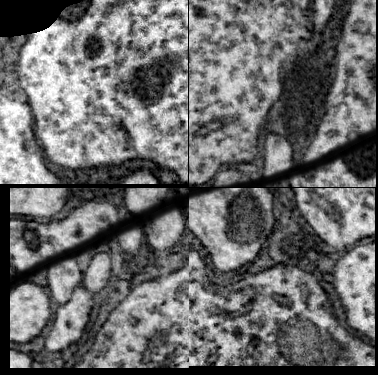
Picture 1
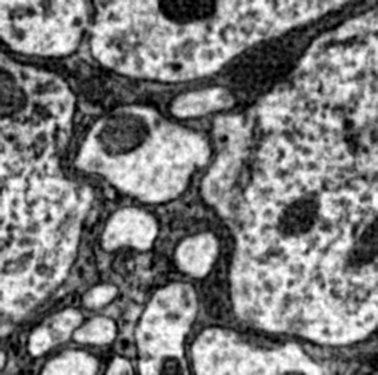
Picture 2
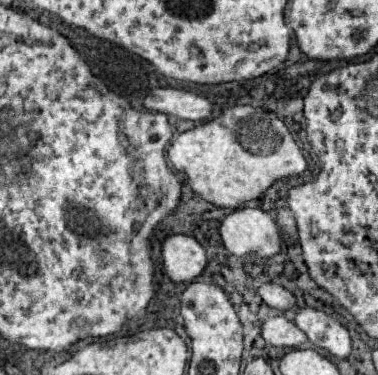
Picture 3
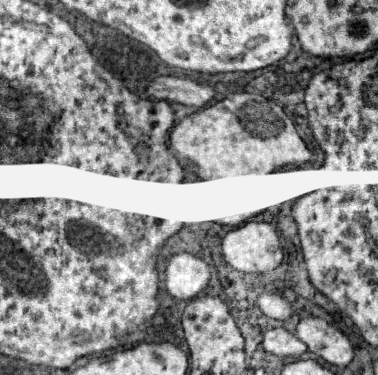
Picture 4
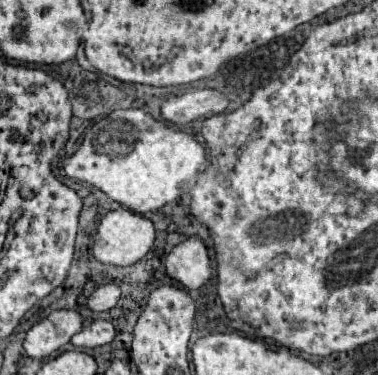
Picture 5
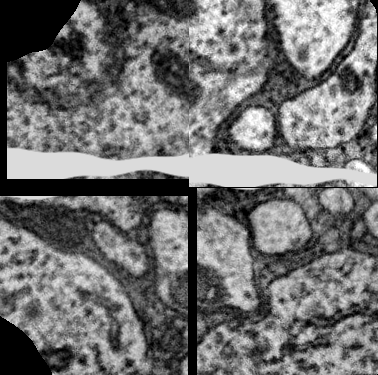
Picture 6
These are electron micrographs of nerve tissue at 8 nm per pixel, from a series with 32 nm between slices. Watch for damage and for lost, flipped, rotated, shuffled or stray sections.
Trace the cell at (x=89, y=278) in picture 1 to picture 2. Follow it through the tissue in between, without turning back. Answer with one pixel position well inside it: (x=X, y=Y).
(x=100, y=296)

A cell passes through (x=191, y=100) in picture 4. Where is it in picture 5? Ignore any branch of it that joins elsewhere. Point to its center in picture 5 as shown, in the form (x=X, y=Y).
(x=180, y=111)

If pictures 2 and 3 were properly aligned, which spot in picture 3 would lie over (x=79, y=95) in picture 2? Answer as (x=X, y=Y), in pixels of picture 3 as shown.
(x=298, y=95)

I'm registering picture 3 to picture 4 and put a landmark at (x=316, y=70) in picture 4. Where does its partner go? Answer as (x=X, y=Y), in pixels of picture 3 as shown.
(x=316, y=77)

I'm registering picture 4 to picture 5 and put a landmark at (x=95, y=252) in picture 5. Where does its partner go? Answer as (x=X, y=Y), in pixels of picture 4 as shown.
(x=282, y=259)

